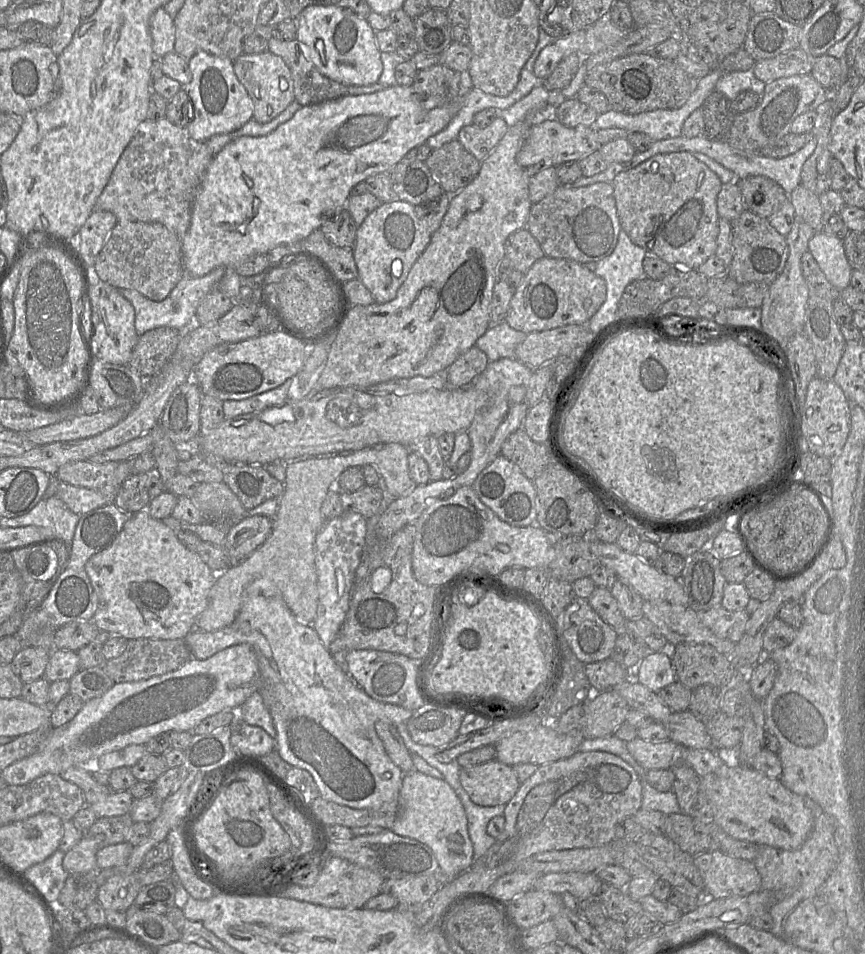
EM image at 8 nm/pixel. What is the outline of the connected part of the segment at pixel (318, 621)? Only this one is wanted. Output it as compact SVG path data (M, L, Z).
M351 511L326 520L315 540L315 566L317 571L318 608L312 626L323 645L329 646L338 634L349 609L354 577L366 545L367 521Z

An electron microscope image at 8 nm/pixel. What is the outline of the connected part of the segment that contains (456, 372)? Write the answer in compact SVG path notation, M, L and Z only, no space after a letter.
M476 346L471 347L447 368L448 386L452 388L468 386L475 377L484 372L489 362L483 351Z

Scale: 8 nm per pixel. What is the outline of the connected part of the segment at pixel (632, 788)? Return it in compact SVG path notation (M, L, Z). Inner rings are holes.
M578 751L573 756L548 763L538 767L538 770L525 782L521 783L514 797L505 805L503 816L505 818L505 828L502 835L496 840L489 850L480 858L475 859L471 867L457 875L454 879L444 882L438 891L421 906L397 907L402 909L413 909L414 922L421 932L434 930L435 924L442 910L457 895L468 891L488 891L489 887L500 877L514 872L518 868L518 863L535 854L546 851L560 851L575 848L591 848L610 844L615 839L616 826L624 819L632 817L642 806L642 785L639 776L634 768L620 757L603 751Z

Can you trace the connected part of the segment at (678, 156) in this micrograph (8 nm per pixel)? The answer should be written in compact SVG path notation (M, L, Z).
M672 152L654 155L632 169L617 173L612 181L612 185L621 229L626 232L634 244L642 247L648 255L656 255L673 267L688 269L698 269L699 266L703 264L710 256L715 255L717 248L717 237L719 233L718 222L720 218L717 211L717 196L722 187L722 182L717 174L710 170L704 163L696 159L693 153Z

